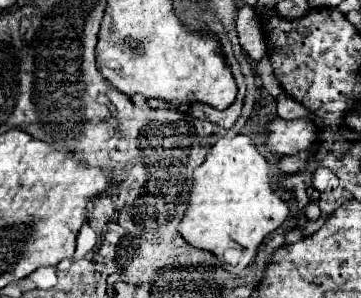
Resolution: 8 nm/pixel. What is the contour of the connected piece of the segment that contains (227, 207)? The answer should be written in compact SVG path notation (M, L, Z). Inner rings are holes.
M236 135L234 139L220 137L206 161L194 171L188 209L178 225L178 233L188 245L220 257L224 269L236 275L252 263L258 245L286 217L288 207L270 185L270 163L250 143L250 135Z

